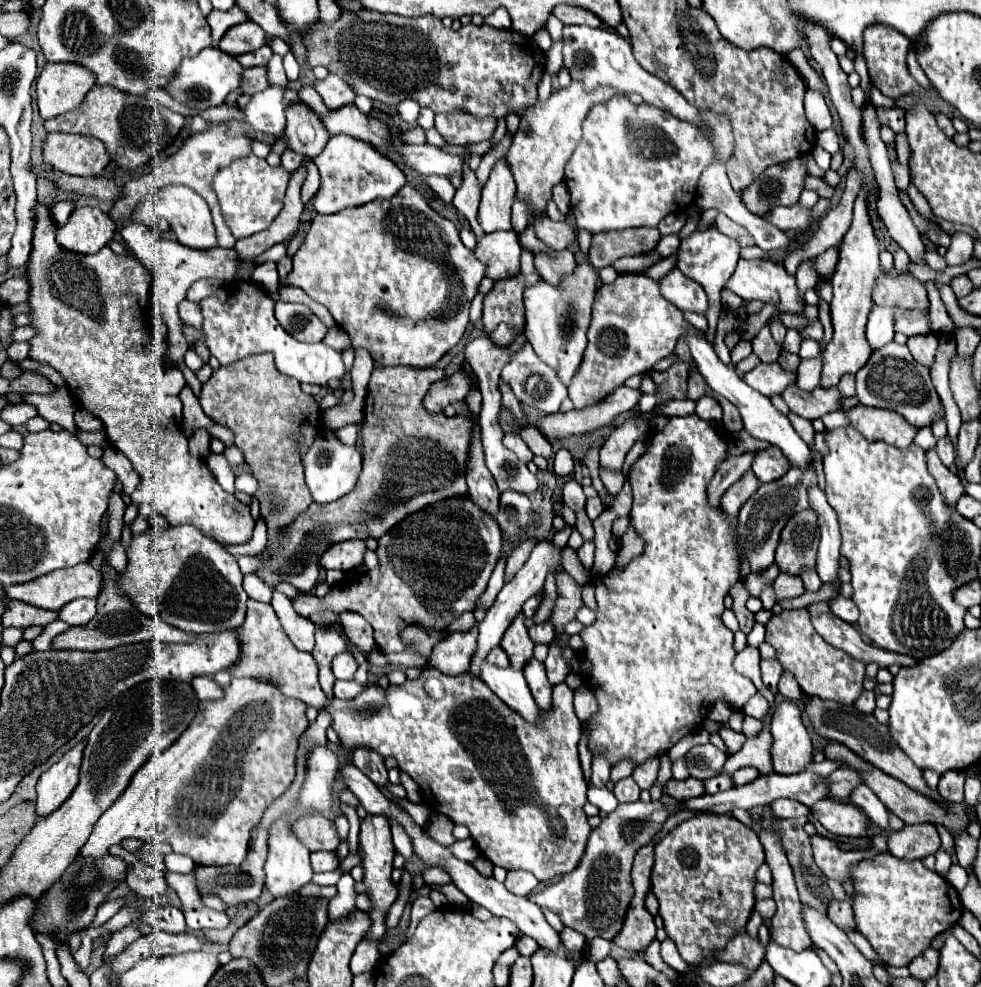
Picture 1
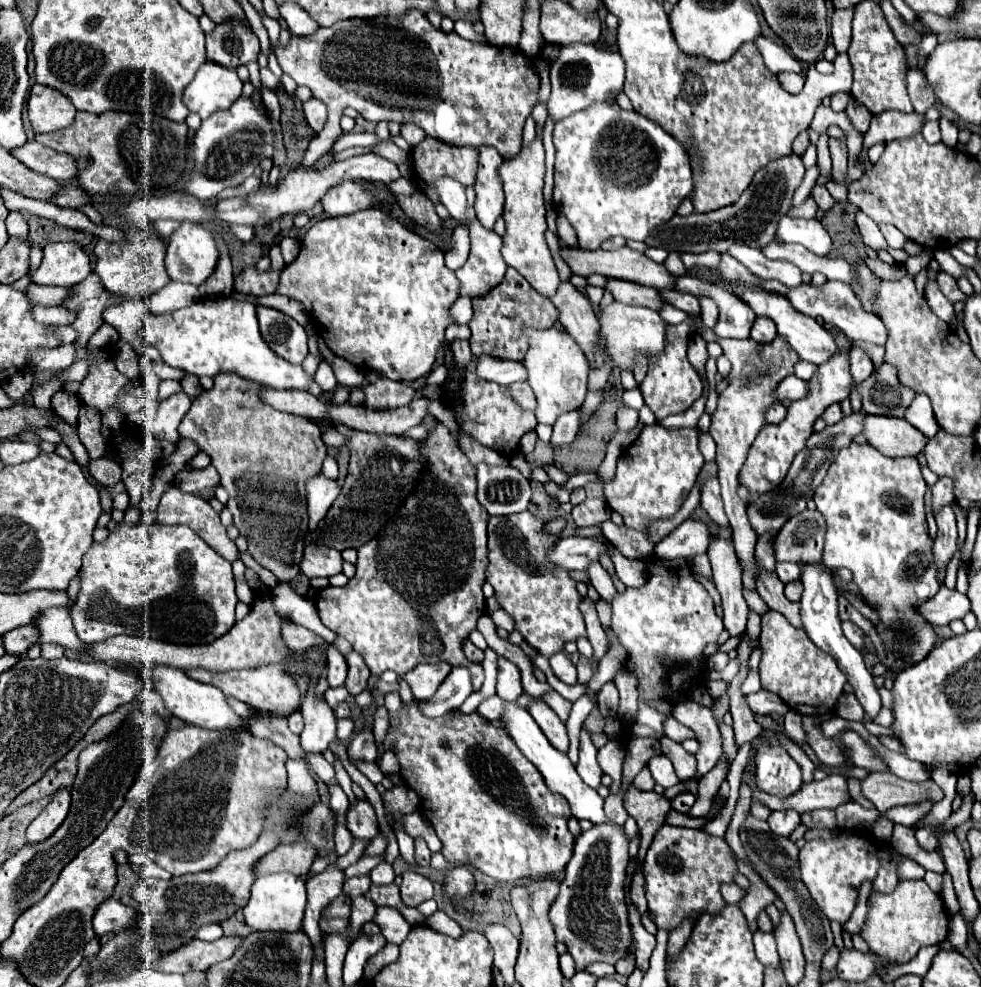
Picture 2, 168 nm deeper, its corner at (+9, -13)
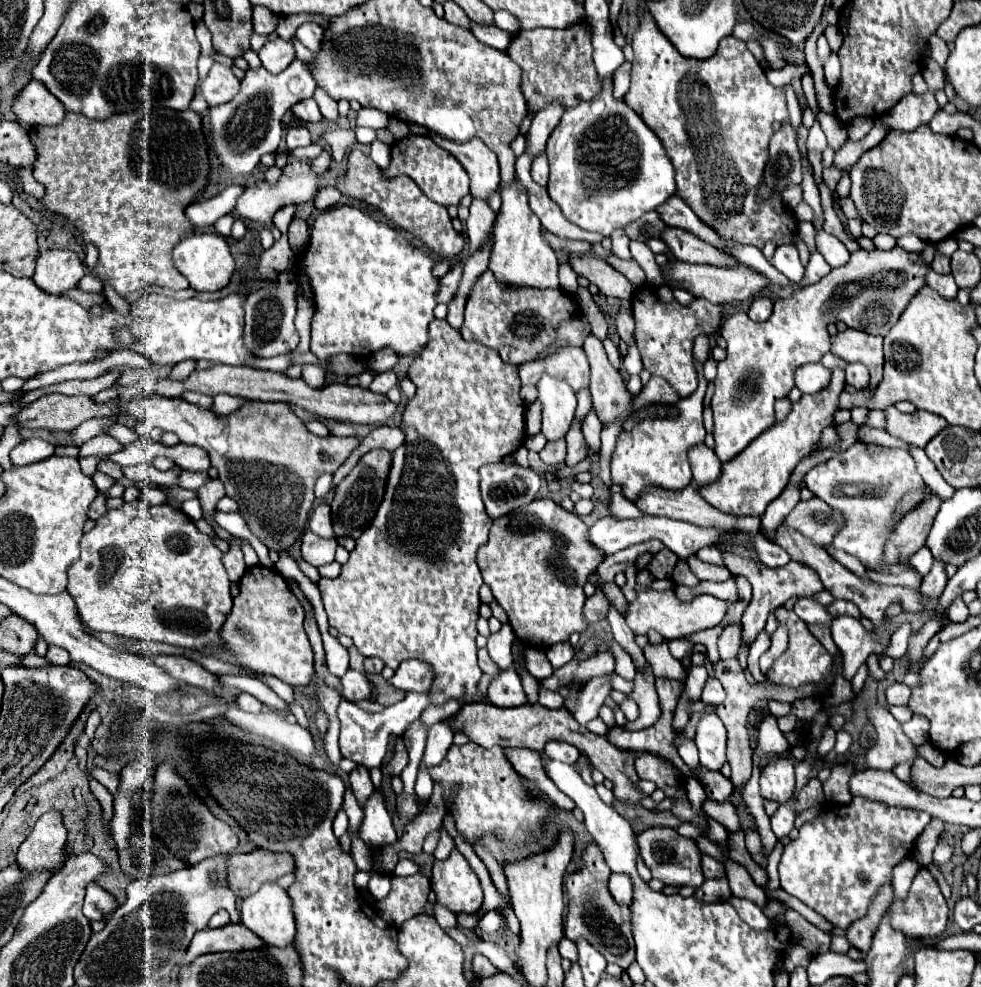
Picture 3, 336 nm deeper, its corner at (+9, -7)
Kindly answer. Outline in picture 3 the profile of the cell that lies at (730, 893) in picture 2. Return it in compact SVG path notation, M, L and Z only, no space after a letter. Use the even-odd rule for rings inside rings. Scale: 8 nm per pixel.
M702 854L700 864L702 864L702 874L704 874L704 878L720 878L720 876L724 876L724 866L722 866L718 860L714 860L712 856Z

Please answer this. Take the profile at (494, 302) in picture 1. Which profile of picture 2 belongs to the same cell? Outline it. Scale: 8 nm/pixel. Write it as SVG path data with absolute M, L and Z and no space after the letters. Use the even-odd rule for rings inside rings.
M514 268L506 270L506 276L500 282L500 286L490 290L486 296L474 298L472 304L474 304L474 318L468 322L468 326L472 330L470 348L474 356L492 354L496 358L512 358L522 362L524 350L528 350L528 340L520 330L520 322L532 322L534 326L552 326L558 320L556 308L550 302L550 298L532 290L530 282Z

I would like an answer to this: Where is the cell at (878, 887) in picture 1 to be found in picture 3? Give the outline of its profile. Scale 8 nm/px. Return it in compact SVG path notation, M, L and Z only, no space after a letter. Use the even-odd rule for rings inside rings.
M922 866L918 870L918 874L914 876L908 898L892 902L890 916L892 916L892 924L896 924L896 928L900 928L908 938L934 938L934 936L940 936L944 932L950 910L948 910L948 904L940 892L936 878L928 872L926 866Z

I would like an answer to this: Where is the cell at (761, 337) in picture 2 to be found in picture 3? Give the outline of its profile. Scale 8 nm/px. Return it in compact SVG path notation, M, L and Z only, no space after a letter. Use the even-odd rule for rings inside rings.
M768 296L754 298L754 302L752 302L750 310L748 310L748 316L754 322L764 322L764 320L768 320L770 314L772 314L772 298L768 298Z

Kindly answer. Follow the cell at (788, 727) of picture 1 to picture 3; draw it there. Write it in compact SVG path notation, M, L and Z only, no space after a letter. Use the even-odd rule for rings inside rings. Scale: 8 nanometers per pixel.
M786 758L770 760L760 774L760 794L764 800L774 800L784 804L794 796L794 766Z

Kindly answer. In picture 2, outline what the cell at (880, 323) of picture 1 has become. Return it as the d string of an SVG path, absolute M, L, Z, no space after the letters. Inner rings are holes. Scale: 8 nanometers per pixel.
M854 348L852 350L852 356L850 356L850 374L852 374L852 380L854 382L862 382L864 378L868 378L868 374L872 374L872 360L870 356L860 350L860 348Z

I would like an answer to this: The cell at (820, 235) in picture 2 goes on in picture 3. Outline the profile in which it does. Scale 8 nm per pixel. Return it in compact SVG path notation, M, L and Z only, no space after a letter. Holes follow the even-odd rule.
M822 230L822 232L816 232L816 246L818 246L818 250L824 254L826 262L828 262L832 268L844 266L844 264L850 260L848 248L846 248L838 238L826 234L824 230Z

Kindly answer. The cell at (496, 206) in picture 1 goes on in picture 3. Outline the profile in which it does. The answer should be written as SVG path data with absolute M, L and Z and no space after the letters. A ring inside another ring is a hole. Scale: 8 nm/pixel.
M428 132L428 136L444 150L454 154L454 158L464 166L470 176L470 192L486 200L494 190L500 186L500 170L496 164L496 156L492 150L482 144L482 140L468 140L468 142L452 142L436 132Z

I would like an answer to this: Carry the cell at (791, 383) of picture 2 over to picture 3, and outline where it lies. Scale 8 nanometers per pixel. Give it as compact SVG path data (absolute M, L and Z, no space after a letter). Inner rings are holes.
M820 362L802 364L796 370L796 388L800 388L802 394L816 394L828 386L830 376L832 376L832 370L822 366Z

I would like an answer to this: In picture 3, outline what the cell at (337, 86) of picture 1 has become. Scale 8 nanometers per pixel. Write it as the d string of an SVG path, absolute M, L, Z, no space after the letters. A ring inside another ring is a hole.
M312 98L294 104L294 106L292 106L292 112L294 112L300 120L304 120L304 122L320 122L320 120L322 120L322 114L320 114L320 110L318 110L318 104L316 104L316 100L312 100Z

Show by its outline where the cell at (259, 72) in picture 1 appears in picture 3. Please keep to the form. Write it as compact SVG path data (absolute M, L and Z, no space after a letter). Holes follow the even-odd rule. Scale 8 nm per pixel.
M276 38L276 40L266 40L266 44L260 48L258 56L262 60L262 66L268 72L276 74L276 72L282 72L296 58L296 52L294 52L292 42Z

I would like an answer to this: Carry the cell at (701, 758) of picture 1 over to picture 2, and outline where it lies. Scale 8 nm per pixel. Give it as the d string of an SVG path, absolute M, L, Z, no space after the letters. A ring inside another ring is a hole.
M686 700L686 702L678 702L674 706L672 716L684 724L690 726L700 742L700 750L696 752L696 760L698 760L698 774L704 776L708 770L712 770L712 766L718 762L720 754L722 754L722 738L720 738L720 730L716 720L712 718L710 708Z

